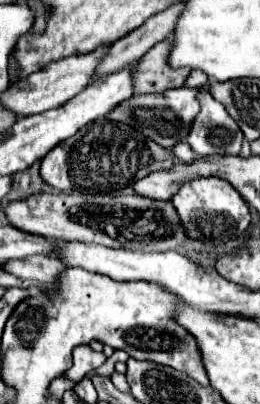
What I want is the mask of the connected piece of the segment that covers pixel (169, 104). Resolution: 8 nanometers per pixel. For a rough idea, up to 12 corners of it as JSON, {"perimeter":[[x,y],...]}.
{"perimeter":[[200,89],[122,101],[110,119],[166,149],[186,141]]}

